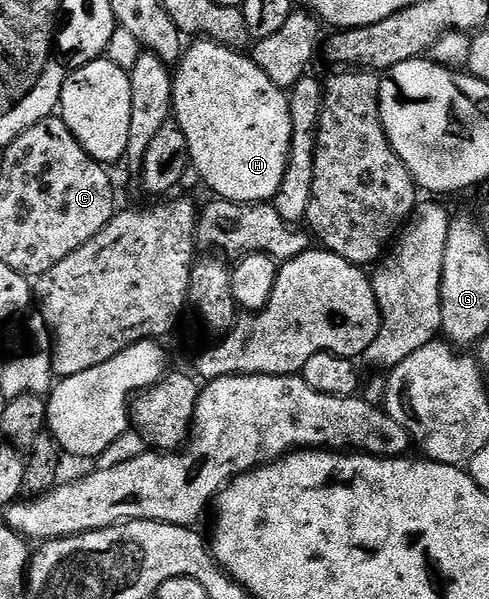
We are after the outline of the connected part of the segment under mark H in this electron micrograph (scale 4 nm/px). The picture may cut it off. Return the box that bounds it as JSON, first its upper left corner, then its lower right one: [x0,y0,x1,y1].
[172,41,291,203]

